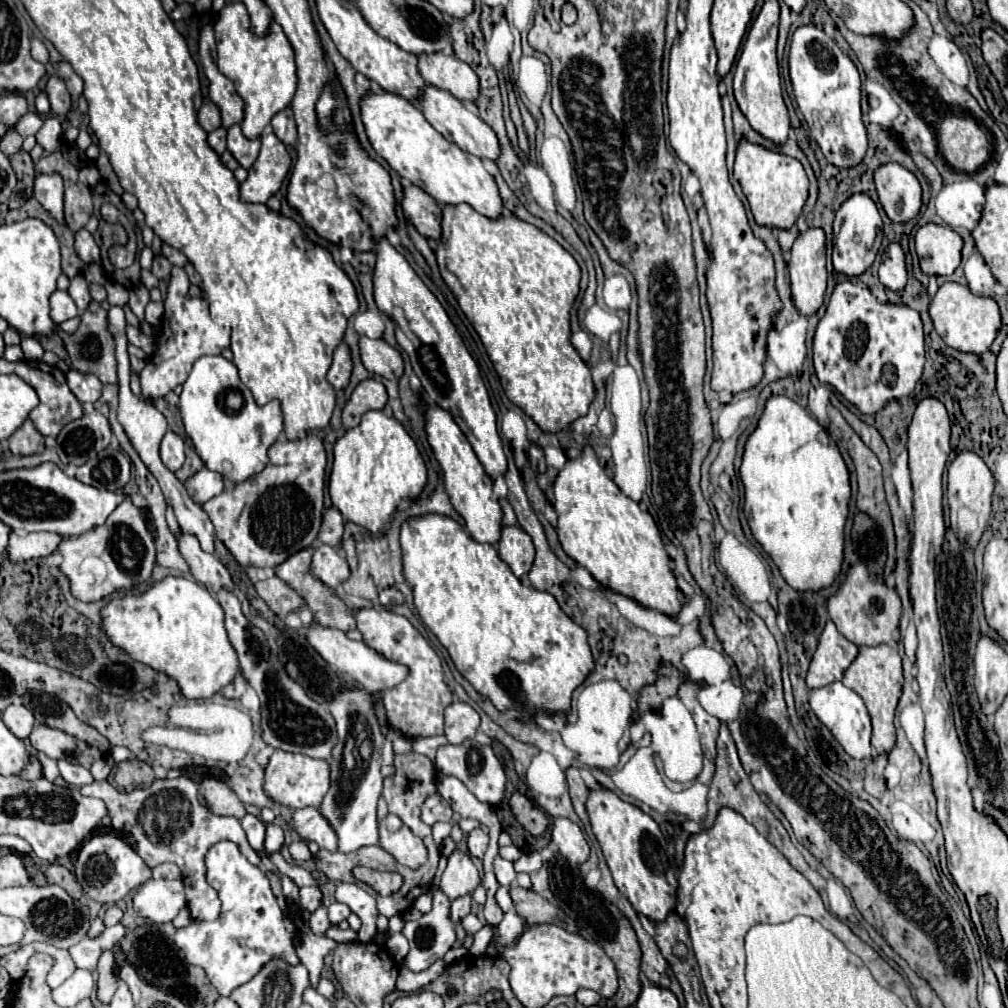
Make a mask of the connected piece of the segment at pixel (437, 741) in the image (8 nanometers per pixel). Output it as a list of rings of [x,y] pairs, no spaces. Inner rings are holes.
[[[419,737],[419,739],[413,743],[413,751],[429,757],[429,759],[435,763],[435,751],[437,751],[441,745],[445,745],[445,743],[447,743],[445,737]]]

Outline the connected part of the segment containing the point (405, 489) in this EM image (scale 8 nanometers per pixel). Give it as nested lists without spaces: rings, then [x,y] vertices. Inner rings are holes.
[[[367,411],[361,423],[353,429],[347,429],[347,433],[335,443],[335,461],[329,477],[331,501],[341,511],[343,519],[365,527],[373,535],[385,529],[389,517],[403,499],[413,499],[421,493],[425,481],[427,481],[427,469],[415,441],[409,437],[409,433],[397,419],[387,417],[383,411]]]

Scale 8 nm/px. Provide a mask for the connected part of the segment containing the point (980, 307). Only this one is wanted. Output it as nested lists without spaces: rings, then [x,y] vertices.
[[[943,283],[929,305],[929,317],[939,337],[953,349],[963,353],[985,353],[997,337],[1001,327],[999,307],[989,297],[979,297],[969,291],[967,285]]]

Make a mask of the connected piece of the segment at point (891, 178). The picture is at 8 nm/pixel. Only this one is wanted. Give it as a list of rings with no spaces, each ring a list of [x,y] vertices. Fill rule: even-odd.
[[[897,163],[881,165],[875,171],[879,203],[893,223],[907,223],[921,209],[921,185],[917,177]]]

